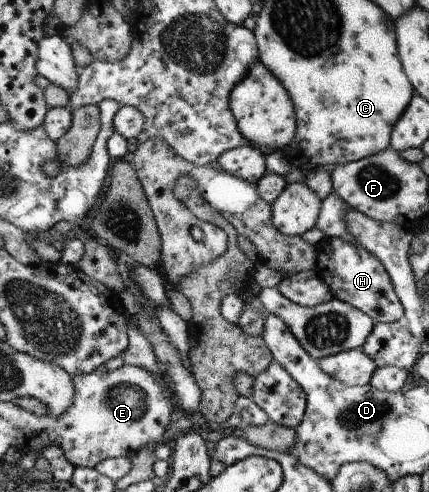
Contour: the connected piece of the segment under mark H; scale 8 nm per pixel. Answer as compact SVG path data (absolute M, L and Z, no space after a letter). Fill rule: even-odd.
M324 237L316 244L315 274L329 286L335 297L368 314L373 322L394 323L405 316L404 304L393 286L392 278L380 259L365 247L339 237Z

